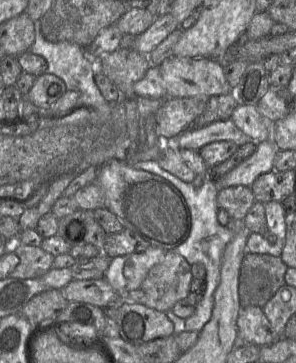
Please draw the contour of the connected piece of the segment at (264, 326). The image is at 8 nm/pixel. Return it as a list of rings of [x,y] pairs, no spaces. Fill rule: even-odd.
[[[243,307],[237,320],[238,336],[246,343],[259,347],[271,345],[279,337],[262,308]]]

